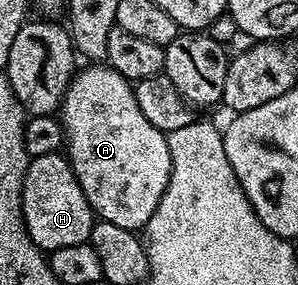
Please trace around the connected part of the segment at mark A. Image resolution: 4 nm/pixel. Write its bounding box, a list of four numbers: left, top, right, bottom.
[60,64,172,232]

